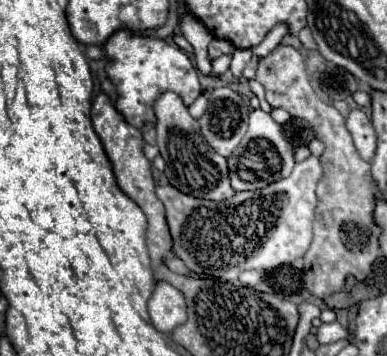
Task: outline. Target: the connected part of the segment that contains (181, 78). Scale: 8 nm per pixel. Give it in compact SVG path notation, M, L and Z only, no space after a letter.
M121 28L103 44L103 52L107 58L105 72L119 90L115 106L125 116L125 120L135 128L143 128L145 120L155 120L153 102L163 92L167 90L177 92L187 106L201 94L197 68L193 68L191 60L181 48L161 38L139 36L129 28Z

